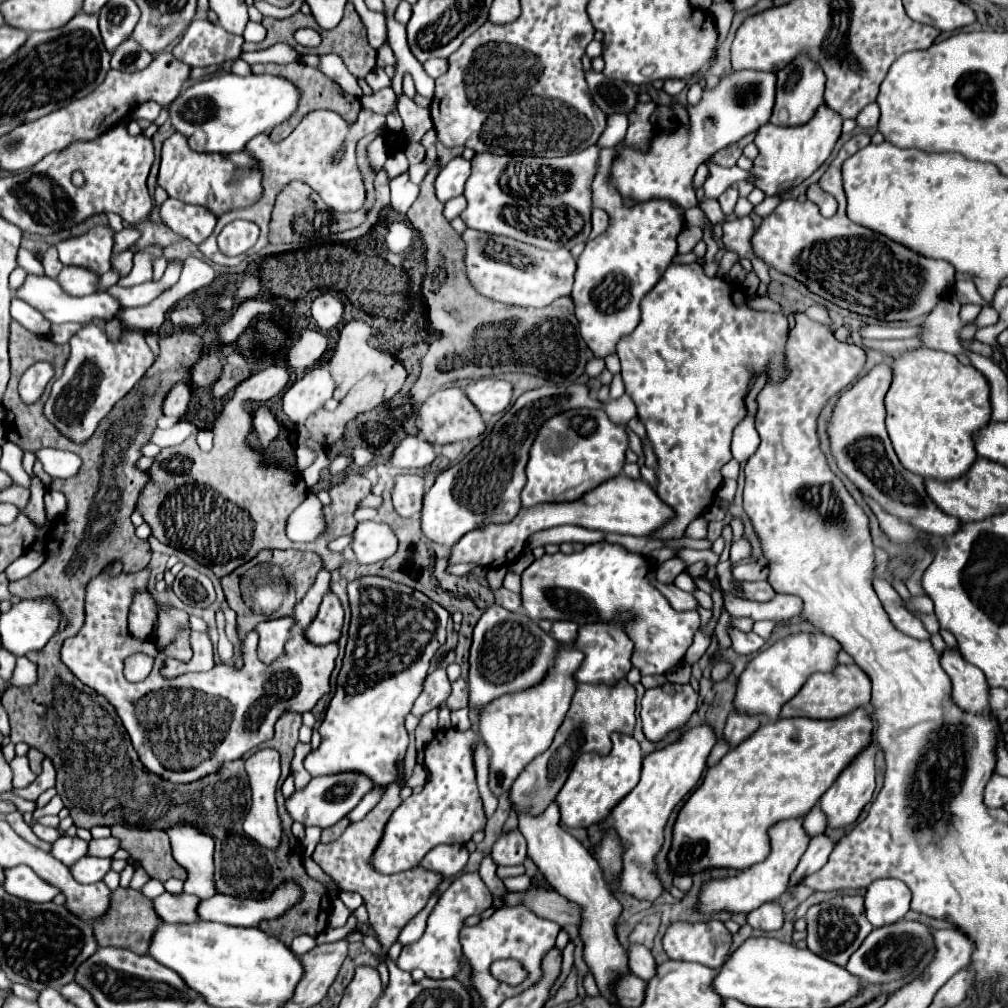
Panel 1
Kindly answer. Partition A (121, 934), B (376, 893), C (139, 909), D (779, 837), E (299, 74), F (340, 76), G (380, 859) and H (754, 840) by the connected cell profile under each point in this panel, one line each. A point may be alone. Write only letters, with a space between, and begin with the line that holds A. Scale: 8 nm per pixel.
A C
B
D
E
F
G
H

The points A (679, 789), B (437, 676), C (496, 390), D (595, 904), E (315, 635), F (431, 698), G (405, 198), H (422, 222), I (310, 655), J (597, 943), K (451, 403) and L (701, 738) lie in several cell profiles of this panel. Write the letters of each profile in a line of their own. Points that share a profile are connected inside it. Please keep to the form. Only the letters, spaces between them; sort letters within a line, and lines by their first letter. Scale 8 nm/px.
A L
B F
C
D J
E
G
H
I
K

